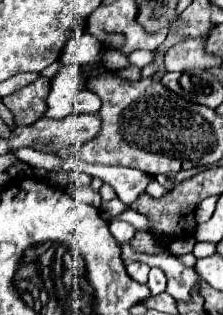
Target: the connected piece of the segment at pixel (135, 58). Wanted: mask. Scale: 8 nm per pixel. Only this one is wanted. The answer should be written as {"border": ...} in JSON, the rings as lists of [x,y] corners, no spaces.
{"border":[[[134,51],[134,53],[126,55],[126,57],[128,57],[128,61],[130,61],[131,65],[137,67],[144,67],[144,65],[148,65],[148,63],[152,61],[150,51]]]}

